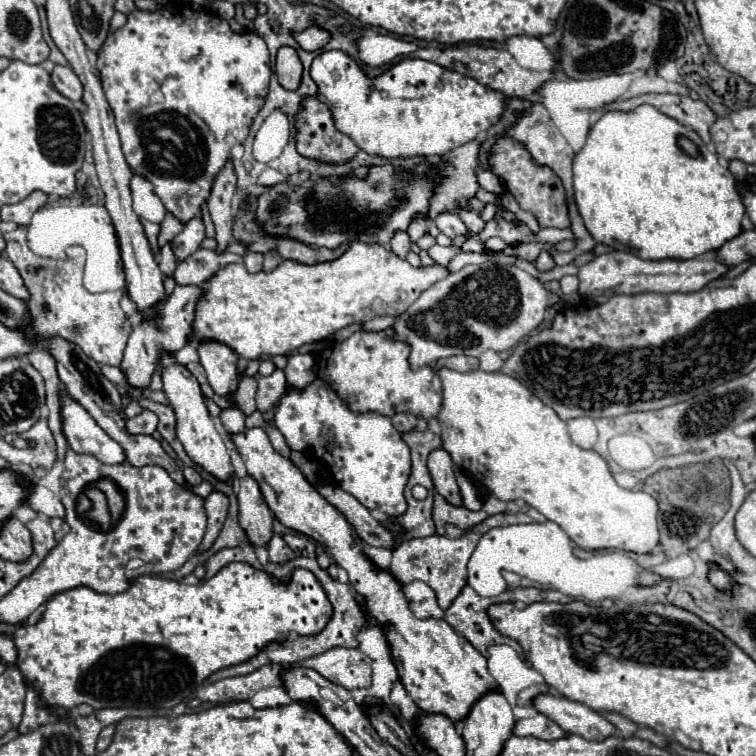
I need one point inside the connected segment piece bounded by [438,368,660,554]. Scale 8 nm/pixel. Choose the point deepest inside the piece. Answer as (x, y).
(499, 434)

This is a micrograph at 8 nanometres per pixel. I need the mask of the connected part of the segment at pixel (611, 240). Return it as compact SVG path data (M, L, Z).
M642 104L642 106L638 106L638 108L630 110L630 112L620 112L620 110L606 112L590 128L584 148L574 156L572 170L574 170L574 200L576 200L576 206L578 206L580 214L582 214L582 218L584 218L584 224L588 228L588 232L592 232L596 242L614 246L616 250L620 250L620 242L622 242L632 252L636 252L636 256L644 256L644 260L666 260L668 256L684 256L684 260L688 260L688 258L700 256L704 252L718 250L726 240L732 240L732 238L736 238L742 232L740 222L742 222L746 212L744 212L744 204L742 204L742 200L740 200L740 196L736 192L736 182L734 182L734 176L730 174L730 170L720 166L718 156L712 154L706 148L702 138L690 126L680 124L678 120L662 114L660 110L656 110L650 104Z

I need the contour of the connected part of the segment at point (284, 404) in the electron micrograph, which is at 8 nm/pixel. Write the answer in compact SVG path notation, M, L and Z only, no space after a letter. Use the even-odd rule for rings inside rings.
M314 380L310 386L302 388L302 392L288 388L288 392L282 394L274 424L286 438L290 450L306 452L316 462L326 462L336 484L360 500L368 510L378 508L390 518L404 512L410 452L388 416L376 412L354 414L336 392L324 382Z

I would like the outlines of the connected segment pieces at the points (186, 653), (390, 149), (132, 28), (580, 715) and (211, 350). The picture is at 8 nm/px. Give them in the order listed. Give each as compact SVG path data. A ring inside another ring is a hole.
M230 562L222 570L218 570L218 574L214 574L212 578L208 578L196 586L188 586L184 582L174 582L174 580L164 580L158 576L140 576L130 584L130 588L126 592L120 592L120 594L98 594L86 586L60 592L60 594L50 598L50 602L46 604L46 612L42 614L42 618L34 626L24 624L14 632L14 642L18 648L18 668L26 676L26 680L38 688L42 702L46 706L60 706L66 710L76 708L78 704L90 704L96 710L120 708L120 706L128 706L128 708L174 708L176 704L190 698L190 694L216 670L222 670L222 668L228 668L234 664L242 664L242 662L254 658L262 648L276 644L276 642L278 644L286 642L290 638L290 634L314 636L314 634L324 630L324 626L328 624L330 618L332 618L332 604L330 604L324 588L320 586L318 578L310 570L296 568L288 582L276 582L264 570L256 570L246 562Z
M328 50L314 58L310 76L318 86L318 96L330 106L336 128L350 136L360 150L380 158L440 158L484 134L504 110L504 96L500 92L492 92L472 78L420 58L402 58L380 76L370 78L352 56L342 50Z
M186 4L156 12L134 10L128 14L128 22L112 32L102 46L98 54L98 72L106 100L116 118L128 166L152 180L154 192L178 220L188 222L192 216L202 216L202 204L208 200L216 172L220 172L224 160L230 158L230 148L246 140L254 116L264 106L272 74L264 40L254 32L236 34L224 18L192 10ZM162 130L178 134L182 146L164 140Z
M540 694L538 698L534 698L534 706L538 712L554 720L568 734L578 734L586 740L596 740L596 742L616 734L616 726L610 724L600 712L588 708L586 704L562 696L556 698L550 694Z
M206 340L198 346L200 364L204 364L208 382L212 390L220 396L228 396L236 392L238 376L236 376L236 360L238 354L218 340Z

